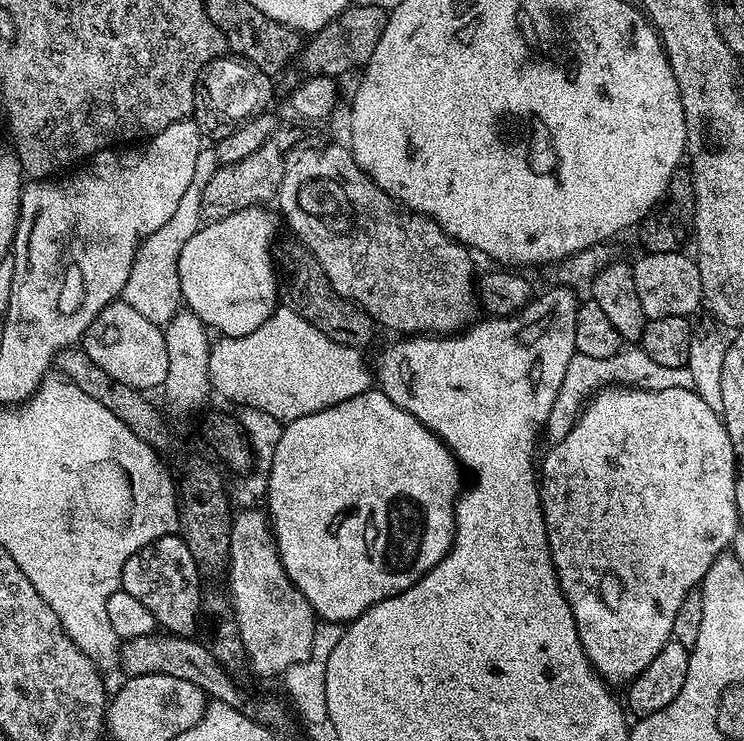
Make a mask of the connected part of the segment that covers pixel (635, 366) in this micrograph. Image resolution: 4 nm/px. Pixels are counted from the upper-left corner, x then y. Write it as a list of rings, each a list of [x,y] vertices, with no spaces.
[[[639,346],[621,347],[620,351],[610,358],[590,358],[577,352],[570,358],[570,366],[566,366],[566,378],[562,378],[558,398],[554,398],[554,406],[548,415],[546,436],[548,432],[549,441],[555,442],[566,438],[566,434],[570,434],[570,430],[576,424],[576,417],[580,415],[586,401],[609,386],[631,386],[647,392],[657,392],[675,388],[693,389],[694,379],[688,367],[661,366]]]

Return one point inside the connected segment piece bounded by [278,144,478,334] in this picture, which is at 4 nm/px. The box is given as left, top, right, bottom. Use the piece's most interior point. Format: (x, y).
(399, 266)

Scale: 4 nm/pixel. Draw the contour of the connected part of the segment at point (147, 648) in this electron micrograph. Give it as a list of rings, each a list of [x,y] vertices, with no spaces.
[[[153,634],[130,638],[123,641],[118,664],[125,668],[128,676],[166,674],[170,678],[182,678],[186,682],[194,682],[204,691],[205,697],[212,699],[213,696],[220,704],[228,704],[231,708],[238,709],[245,707],[244,692],[236,685],[237,677],[226,671],[218,662],[218,658],[210,654],[208,647],[192,636]]]

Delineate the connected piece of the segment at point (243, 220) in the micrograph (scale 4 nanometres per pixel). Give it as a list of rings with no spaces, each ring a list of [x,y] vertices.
[[[264,206],[247,208],[230,214],[230,218],[205,223],[178,254],[178,282],[187,311],[221,337],[250,334],[278,307],[274,263],[277,217],[268,210]]]

